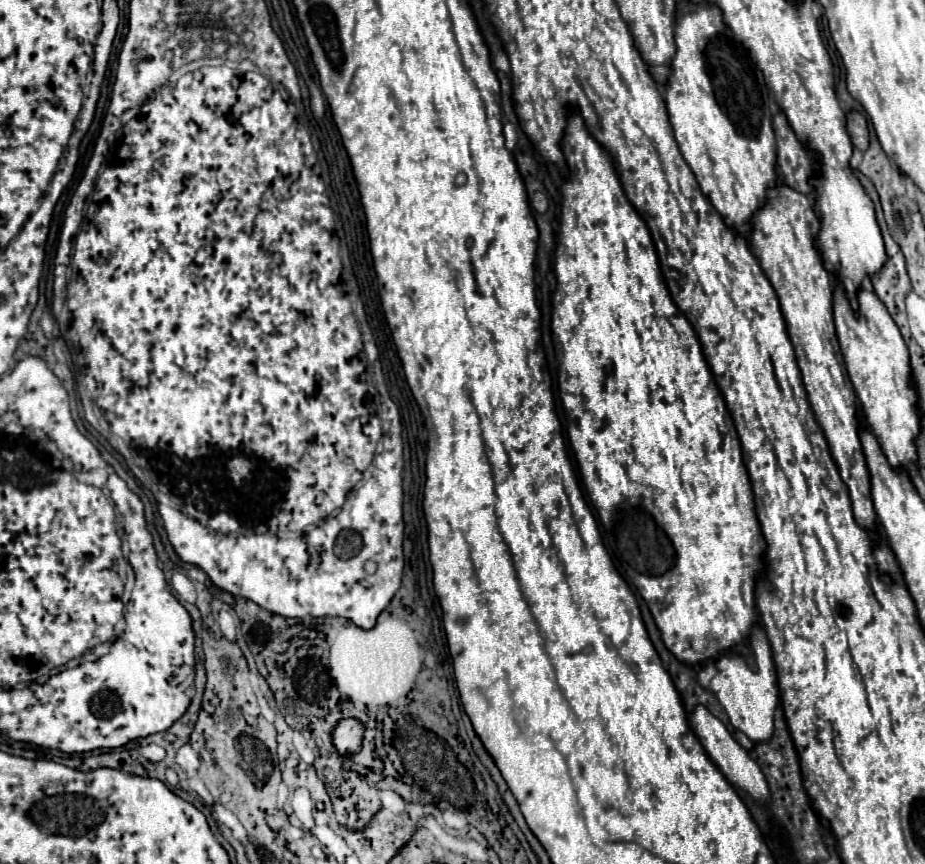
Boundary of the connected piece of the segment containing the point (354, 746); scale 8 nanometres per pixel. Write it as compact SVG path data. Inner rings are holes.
M347 717L337 721L337 725L331 731L331 741L341 757L353 757L361 751L365 737L365 725L357 717Z

